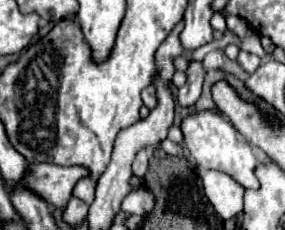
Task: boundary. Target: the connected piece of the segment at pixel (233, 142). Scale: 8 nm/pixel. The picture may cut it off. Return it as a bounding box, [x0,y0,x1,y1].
[182,111,260,189]

